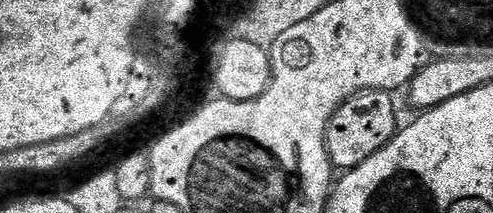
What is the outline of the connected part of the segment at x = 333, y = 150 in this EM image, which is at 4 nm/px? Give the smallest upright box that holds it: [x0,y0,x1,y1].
[326,90,398,172]

